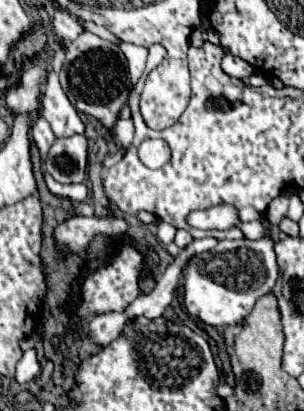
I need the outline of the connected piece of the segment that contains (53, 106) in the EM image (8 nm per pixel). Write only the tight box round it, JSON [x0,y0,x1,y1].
[42,47,86,138]

